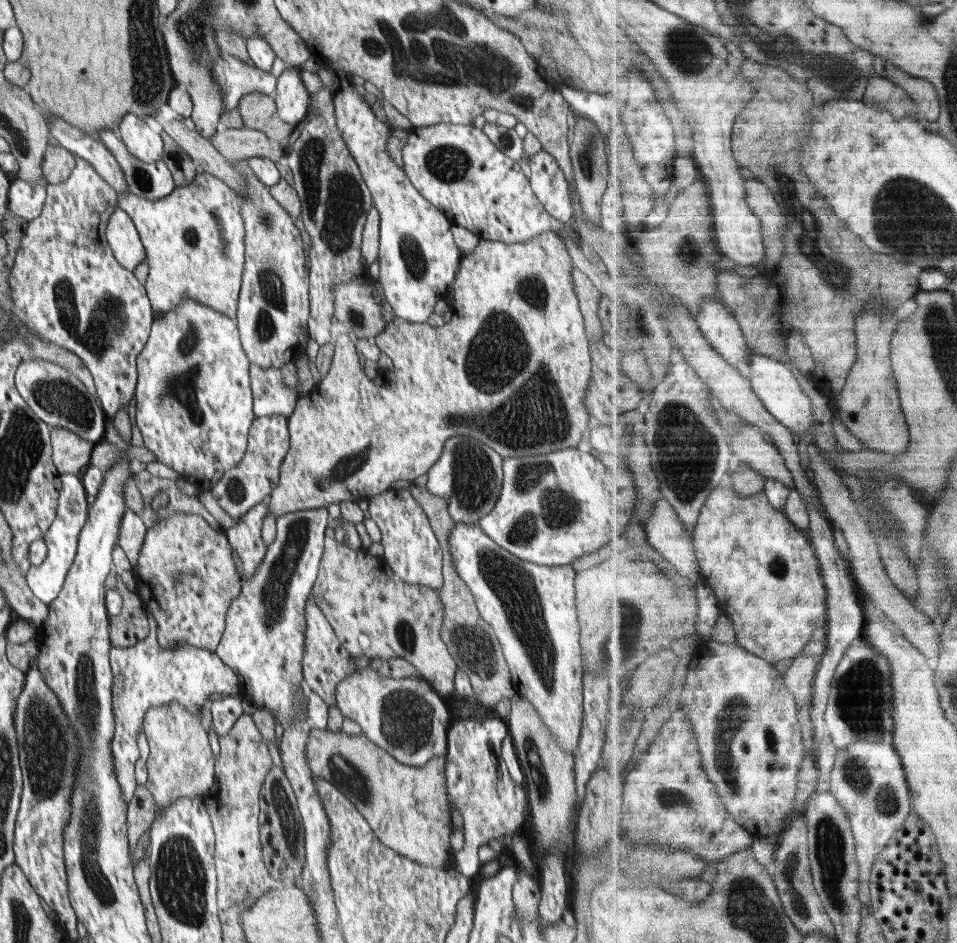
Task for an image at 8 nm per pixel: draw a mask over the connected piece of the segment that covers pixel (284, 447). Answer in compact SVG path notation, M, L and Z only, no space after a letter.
M284 414L255 417L250 426L247 450L243 460L212 487L220 508L232 518L242 518L252 506L260 504L278 483L279 469L289 449L288 419Z

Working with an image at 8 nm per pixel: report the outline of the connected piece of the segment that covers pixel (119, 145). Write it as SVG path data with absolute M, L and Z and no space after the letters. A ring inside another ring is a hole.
M101 131L98 133L98 139L112 153L112 157L116 157L116 162L122 167L128 189L132 194L146 200L160 200L175 189L172 172L168 170L164 160L160 159L152 164L141 162L128 152L121 136L116 136L112 131Z

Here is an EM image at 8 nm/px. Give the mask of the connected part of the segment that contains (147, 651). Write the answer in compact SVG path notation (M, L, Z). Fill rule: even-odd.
M153 623L150 624L148 636L138 642L138 644L134 644L128 648L111 646L110 658L112 669L112 711L114 711L114 723L116 723L114 736L112 736L112 763L114 763L114 773L116 773L116 779L118 779L118 787L122 789L124 802L128 804L134 795L137 784L134 773L136 759L140 755L138 733L142 730L146 711L150 707L168 705L176 700L180 706L184 706L186 710L192 712L192 716L200 718L202 708L206 704L210 704L210 700L216 694L234 695L239 692L239 678L212 650L194 648L192 644L186 644L186 642L178 642L172 650L162 648L158 644L157 627Z

